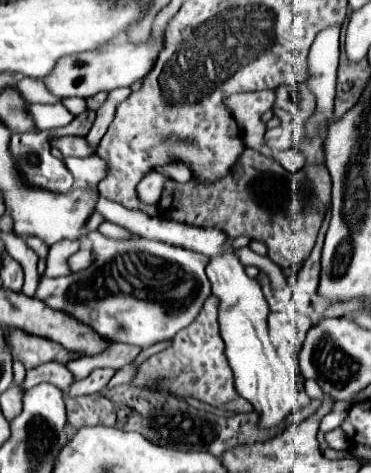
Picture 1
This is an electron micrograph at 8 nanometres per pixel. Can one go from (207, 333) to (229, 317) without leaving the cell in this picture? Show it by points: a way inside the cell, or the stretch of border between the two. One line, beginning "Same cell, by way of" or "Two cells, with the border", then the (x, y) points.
Two cells, with the border (212, 294), (219, 299), (219, 332), (225, 343), (226, 359), (230, 364), (230, 369), (232, 369), (233, 371), (236, 391), (245, 400), (249, 401)

